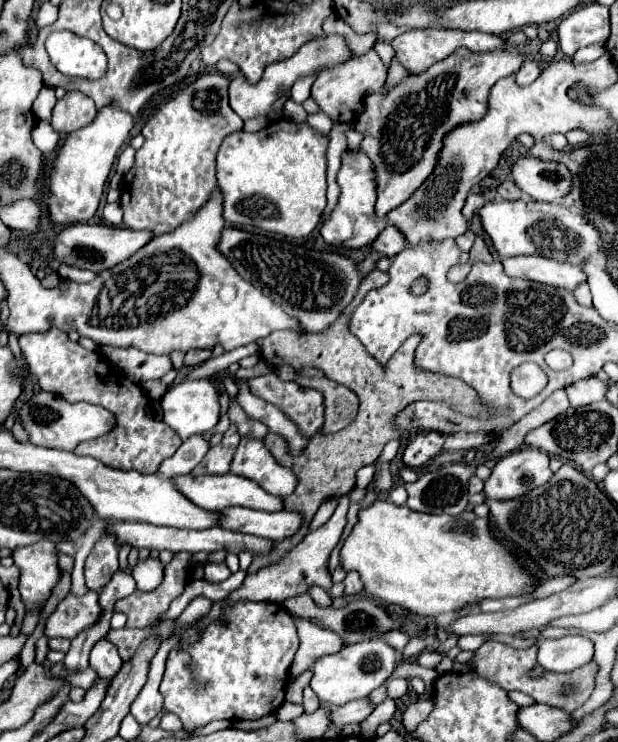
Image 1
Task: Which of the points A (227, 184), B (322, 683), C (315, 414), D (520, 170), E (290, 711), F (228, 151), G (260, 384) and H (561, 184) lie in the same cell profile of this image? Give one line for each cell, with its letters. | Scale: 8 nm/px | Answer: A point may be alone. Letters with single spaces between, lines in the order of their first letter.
A F
B
C G
D H
E

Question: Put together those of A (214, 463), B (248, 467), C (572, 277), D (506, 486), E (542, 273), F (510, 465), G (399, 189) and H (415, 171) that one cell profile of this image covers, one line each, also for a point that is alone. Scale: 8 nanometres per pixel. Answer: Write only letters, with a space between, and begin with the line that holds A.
A
B
C E
D F
G H

